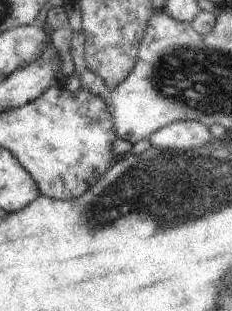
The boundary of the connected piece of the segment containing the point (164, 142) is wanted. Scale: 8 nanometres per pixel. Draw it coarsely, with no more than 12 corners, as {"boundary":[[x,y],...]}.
{"boundary":[[179,120],[148,138],[156,149],[187,151],[207,146],[204,123]]}

